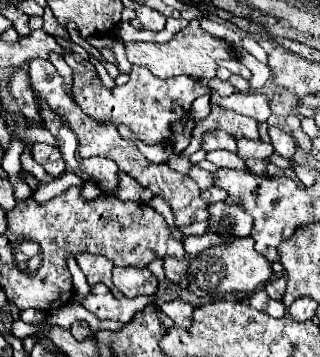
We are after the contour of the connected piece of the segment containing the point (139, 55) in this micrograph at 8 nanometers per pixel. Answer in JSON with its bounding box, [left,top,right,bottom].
[127,20,235,78]

